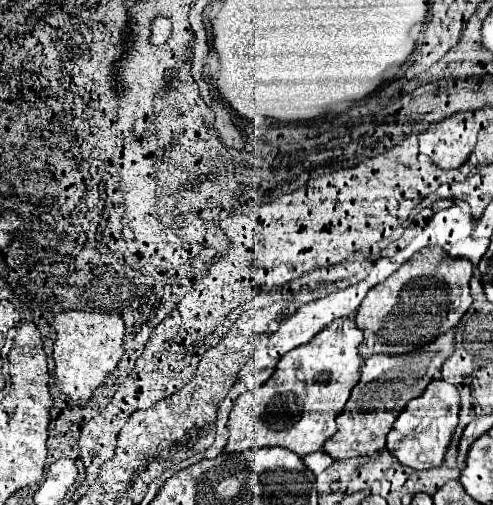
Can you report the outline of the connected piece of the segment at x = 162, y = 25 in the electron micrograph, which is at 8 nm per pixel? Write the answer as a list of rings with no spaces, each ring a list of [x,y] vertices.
[[[155,18],[151,22],[151,44],[163,44],[171,36],[171,22],[167,18]]]

